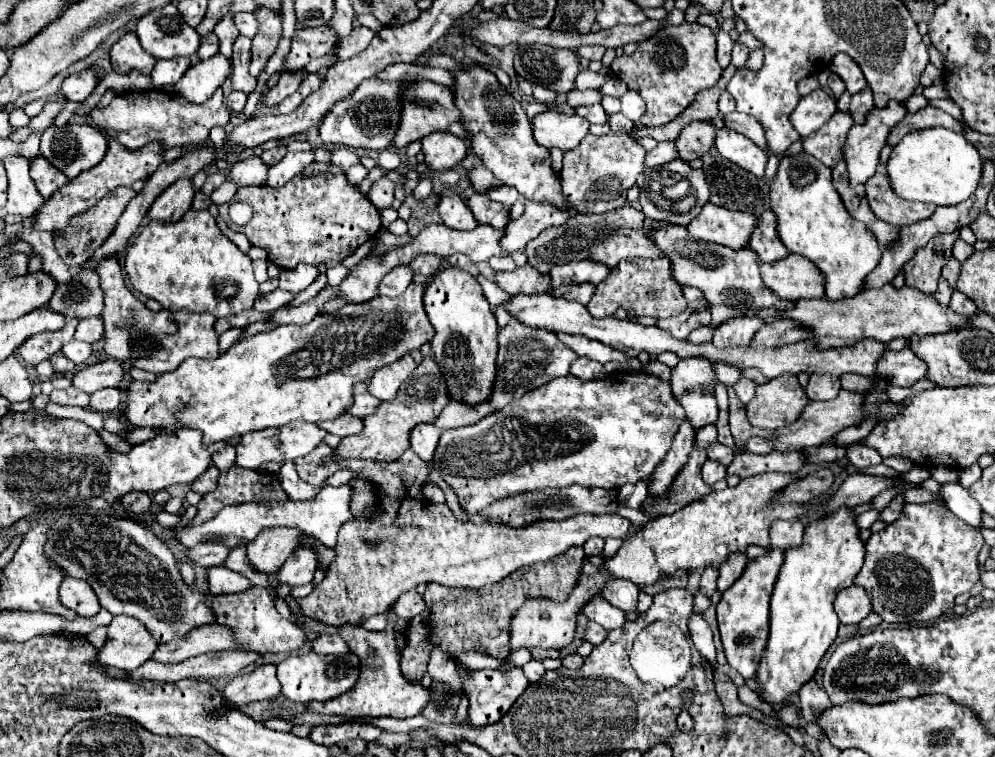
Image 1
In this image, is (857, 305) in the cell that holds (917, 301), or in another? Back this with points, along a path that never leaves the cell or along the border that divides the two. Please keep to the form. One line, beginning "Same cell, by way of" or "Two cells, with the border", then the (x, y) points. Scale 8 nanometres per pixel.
Same cell, by way of (900, 307)

